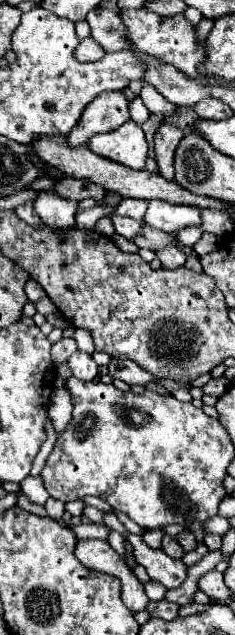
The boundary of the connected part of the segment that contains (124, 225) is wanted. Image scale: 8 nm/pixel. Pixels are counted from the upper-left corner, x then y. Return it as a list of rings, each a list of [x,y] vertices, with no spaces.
[[[112,213],[110,217],[112,217],[116,233],[126,237],[126,239],[134,239],[138,235],[138,231],[142,231],[142,221],[134,221],[130,217],[120,217],[116,213]]]

